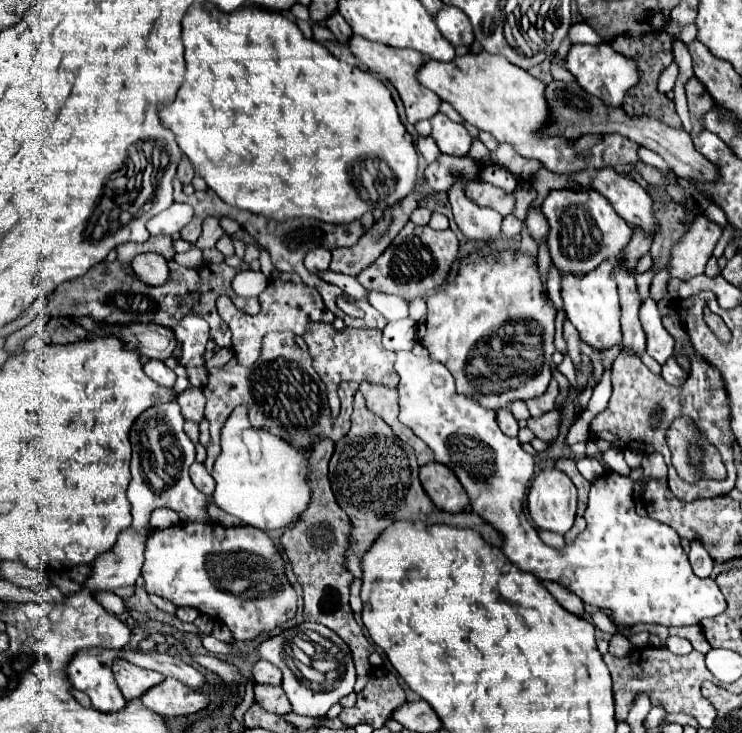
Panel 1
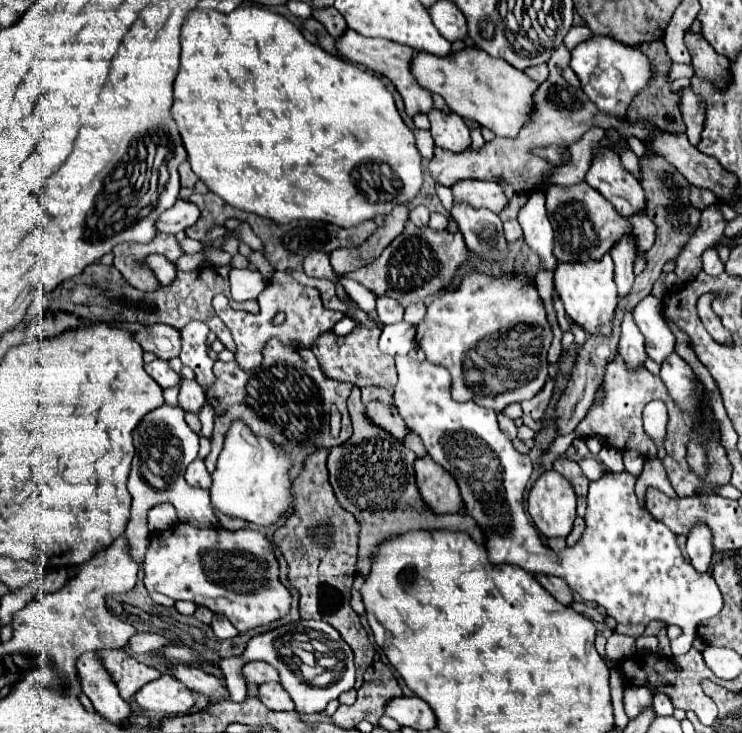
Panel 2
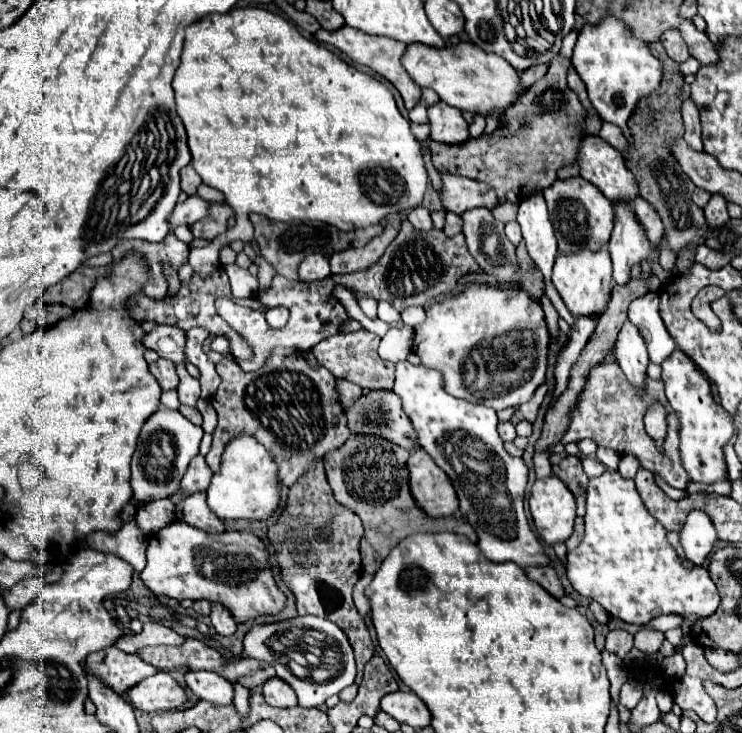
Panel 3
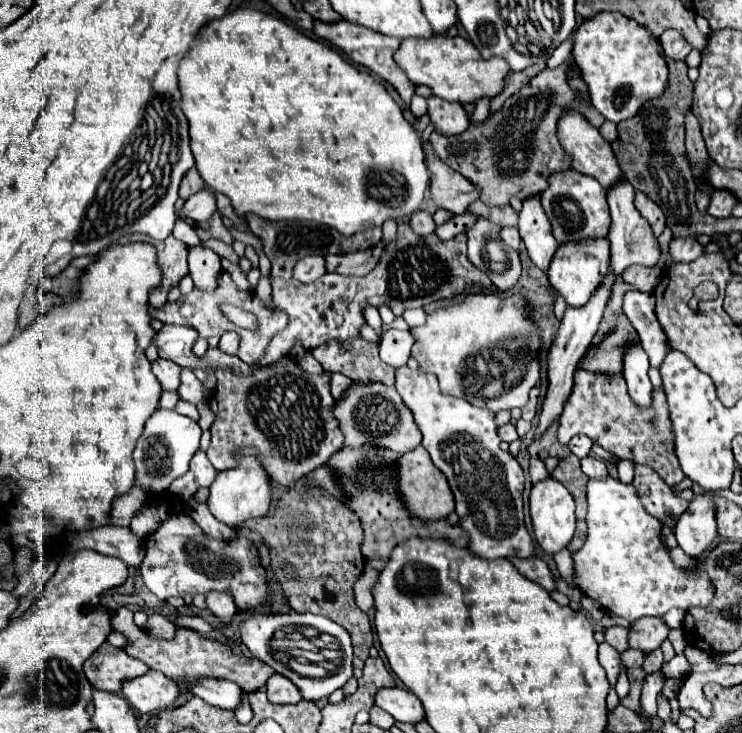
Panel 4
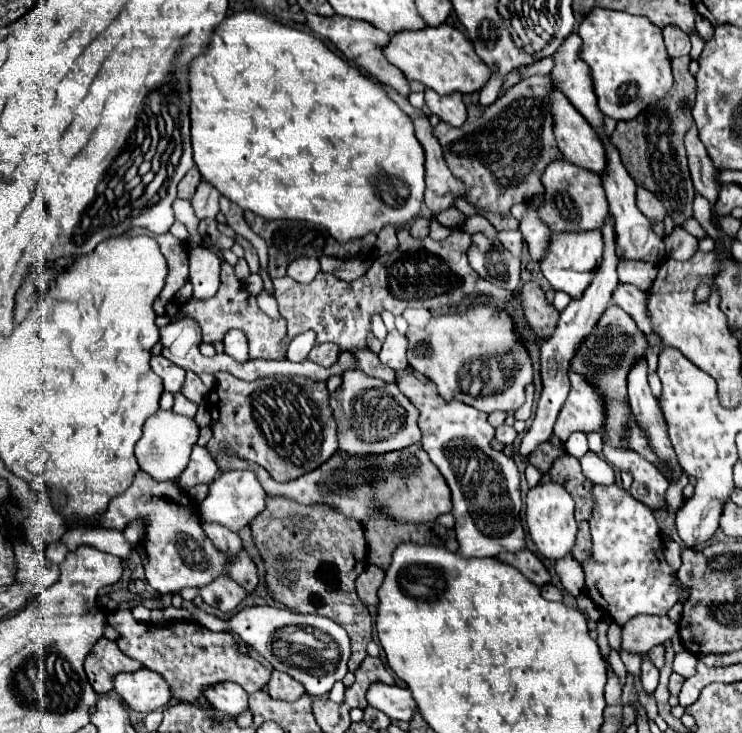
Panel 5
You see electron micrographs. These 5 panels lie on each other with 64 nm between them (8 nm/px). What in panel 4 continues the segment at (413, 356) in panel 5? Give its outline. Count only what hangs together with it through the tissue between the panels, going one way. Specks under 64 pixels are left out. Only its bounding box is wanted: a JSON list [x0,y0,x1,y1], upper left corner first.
[410,296,540,412]

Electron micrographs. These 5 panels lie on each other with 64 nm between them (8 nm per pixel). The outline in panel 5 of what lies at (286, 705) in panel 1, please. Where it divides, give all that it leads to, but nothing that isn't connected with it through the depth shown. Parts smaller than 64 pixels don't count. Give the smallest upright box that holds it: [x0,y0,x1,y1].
[268,670,306,702]

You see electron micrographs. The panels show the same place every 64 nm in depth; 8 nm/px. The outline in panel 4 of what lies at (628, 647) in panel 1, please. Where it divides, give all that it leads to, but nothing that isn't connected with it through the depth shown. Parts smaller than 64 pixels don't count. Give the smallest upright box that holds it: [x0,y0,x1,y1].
[606,626,628,652]

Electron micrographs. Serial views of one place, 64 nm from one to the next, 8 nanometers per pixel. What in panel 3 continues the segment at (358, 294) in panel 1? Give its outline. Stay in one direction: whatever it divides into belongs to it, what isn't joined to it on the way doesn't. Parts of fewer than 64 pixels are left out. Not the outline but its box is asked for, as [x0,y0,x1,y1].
[356,296,378,320]

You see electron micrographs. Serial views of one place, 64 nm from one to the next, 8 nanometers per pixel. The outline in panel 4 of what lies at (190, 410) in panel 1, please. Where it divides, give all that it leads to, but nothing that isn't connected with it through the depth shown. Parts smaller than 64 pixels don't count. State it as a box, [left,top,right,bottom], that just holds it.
[178,368,206,404]

